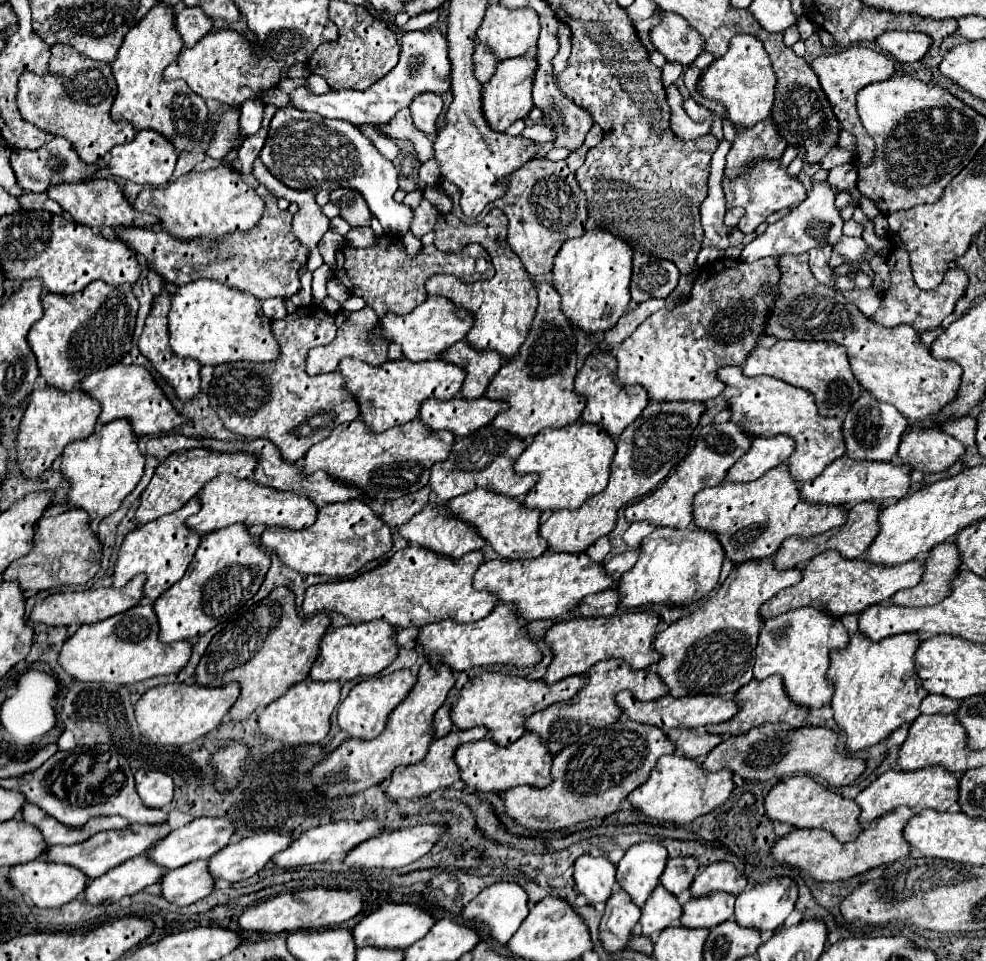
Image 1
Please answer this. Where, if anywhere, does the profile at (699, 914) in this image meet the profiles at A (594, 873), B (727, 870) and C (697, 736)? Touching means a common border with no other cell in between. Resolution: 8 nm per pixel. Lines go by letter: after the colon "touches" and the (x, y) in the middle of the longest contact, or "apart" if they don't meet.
A: apart
B: touches (714, 892)
C: apart

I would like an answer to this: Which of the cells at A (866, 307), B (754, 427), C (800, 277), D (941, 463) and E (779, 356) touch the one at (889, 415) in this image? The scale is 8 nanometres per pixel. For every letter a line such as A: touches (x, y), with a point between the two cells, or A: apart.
A: apart
B: touches (842, 437)
C: touches (887, 403)
D: touches (900, 441)
E: touches (850, 406)

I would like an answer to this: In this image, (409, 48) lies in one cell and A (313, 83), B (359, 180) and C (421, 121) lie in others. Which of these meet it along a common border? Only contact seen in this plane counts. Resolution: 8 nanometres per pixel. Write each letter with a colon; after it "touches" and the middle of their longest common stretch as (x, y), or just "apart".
A: touches (317, 92)
B: touches (324, 116)
C: touches (421, 93)

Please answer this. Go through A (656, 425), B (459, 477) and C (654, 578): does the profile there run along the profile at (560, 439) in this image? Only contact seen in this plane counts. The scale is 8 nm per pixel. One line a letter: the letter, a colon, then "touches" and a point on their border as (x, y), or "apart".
A: touches (595, 493)
B: touches (526, 474)
C: apart

